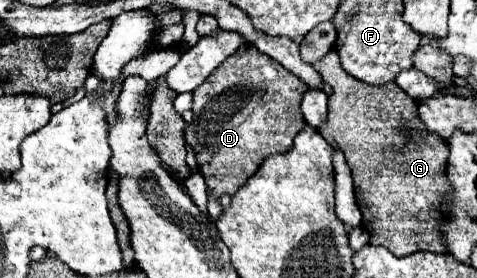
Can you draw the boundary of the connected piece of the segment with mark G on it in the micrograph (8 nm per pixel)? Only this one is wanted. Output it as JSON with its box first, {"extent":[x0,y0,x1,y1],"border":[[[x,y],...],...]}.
{"extent":[312,50,452,256],"border":[[[330,50],[312,66],[330,84],[328,114],[318,130],[344,152],[362,212],[362,226],[370,232],[370,244],[380,244],[394,256],[418,250],[444,254],[446,246],[438,226],[444,214],[442,200],[452,190],[444,172],[448,144],[434,134],[424,134],[418,144],[404,140],[404,126],[418,126],[420,118],[416,114],[416,100],[396,82],[374,86],[350,76],[342,68],[336,50]]]}

